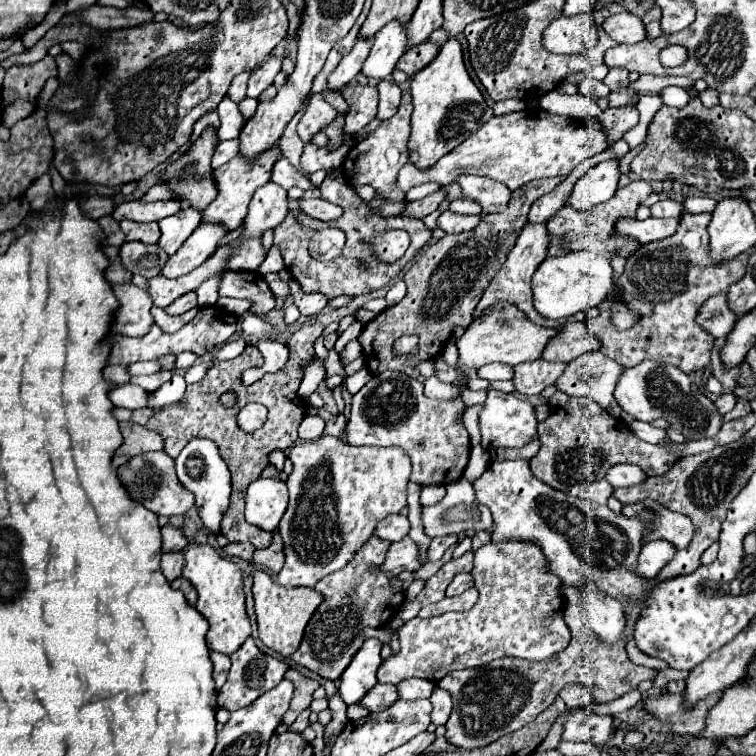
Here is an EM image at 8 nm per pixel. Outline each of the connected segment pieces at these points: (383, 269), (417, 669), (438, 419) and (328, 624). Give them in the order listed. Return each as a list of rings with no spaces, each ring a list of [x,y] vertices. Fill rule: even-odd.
[[[332,175],[326,177],[319,187],[321,191],[321,198],[330,201],[330,203],[336,203],[344,209],[344,213],[336,219],[336,221],[328,221],[328,223],[322,223],[322,221],[316,221],[316,219],[310,219],[308,215],[304,215],[300,209],[292,209],[288,213],[288,217],[284,219],[284,223],[280,223],[276,229],[274,229],[274,245],[280,247],[282,251],[282,257],[284,257],[284,263],[288,267],[288,271],[292,273],[294,279],[298,279],[300,287],[306,291],[306,293],[322,293],[326,297],[338,297],[338,295],[362,295],[362,293],[370,293],[370,291],[376,291],[376,289],[382,289],[384,285],[388,285],[398,273],[400,269],[428,243],[428,239],[432,237],[430,229],[426,229],[424,221],[420,219],[414,219],[414,217],[404,217],[404,215],[398,215],[398,217],[378,217],[378,215],[370,215],[370,209],[368,205],[358,197],[358,193],[348,185],[348,181],[344,179],[334,179]],[[322,227],[338,227],[346,233],[346,249],[342,251],[340,257],[332,259],[332,261],[316,261],[310,257],[308,253],[308,243],[312,239],[312,235],[322,229]],[[378,229],[404,229],[406,233],[412,235],[410,239],[410,247],[406,249],[404,257],[398,259],[396,263],[392,265],[384,265],[380,263],[372,251],[370,251],[370,239],[378,233]]]
[[[488,541],[474,551],[474,587],[480,597],[468,613],[444,613],[432,619],[414,617],[398,629],[400,653],[378,669],[378,683],[398,685],[410,677],[438,681],[450,671],[480,667],[500,657],[546,661],[570,643],[564,623],[562,581],[548,569],[542,549],[524,541]]]
[[[384,371],[372,377],[366,387],[354,395],[346,425],[348,443],[402,447],[412,459],[410,481],[418,485],[448,485],[464,473],[470,455],[468,431],[456,423],[462,407],[460,397],[452,401],[428,399],[422,393],[420,381],[396,371]]]
[[[370,537],[368,543],[354,555],[354,559],[344,569],[330,573],[328,577],[316,583],[316,591],[324,595],[324,601],[308,621],[304,639],[296,653],[290,655],[290,659],[318,673],[324,679],[338,681],[344,669],[350,665],[356,651],[364,643],[360,631],[364,627],[384,627],[390,623],[390,619],[398,613],[398,609],[404,603],[402,581],[390,573],[370,571],[370,567],[380,567],[384,563],[388,547],[388,541]]]

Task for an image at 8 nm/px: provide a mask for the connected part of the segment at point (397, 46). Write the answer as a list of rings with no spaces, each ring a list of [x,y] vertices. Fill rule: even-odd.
[[[398,21],[384,25],[372,41],[370,55],[362,65],[362,75],[378,81],[386,79],[406,51],[406,39],[406,25],[400,25]]]

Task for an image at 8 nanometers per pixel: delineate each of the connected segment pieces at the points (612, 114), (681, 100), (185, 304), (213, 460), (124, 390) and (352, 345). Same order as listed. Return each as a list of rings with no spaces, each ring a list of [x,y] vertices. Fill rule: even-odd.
[[[622,105],[614,109],[604,109],[598,117],[602,131],[608,137],[608,147],[612,147],[622,135],[638,123],[638,111],[632,105]]]
[[[664,87],[662,91],[660,91],[660,99],[662,99],[662,103],[664,105],[668,105],[668,107],[682,107],[682,105],[686,105],[688,103],[688,95],[686,95],[686,91],[682,89],[682,87]]]
[[[190,291],[190,293],[178,297],[178,299],[176,299],[172,305],[168,305],[164,311],[166,311],[168,315],[182,315],[182,313],[194,309],[194,307],[198,307],[198,301],[196,301],[196,293]]]
[[[196,437],[196,439],[188,441],[188,445],[176,457],[176,473],[178,473],[180,483],[188,491],[194,493],[198,515],[202,519],[204,529],[208,529],[212,535],[218,535],[220,533],[220,521],[222,521],[224,513],[228,511],[228,493],[230,493],[230,471],[218,453],[218,447],[210,439]],[[190,467],[200,467],[204,471],[204,475],[200,479],[192,479],[188,475]]]
[[[118,385],[116,389],[110,391],[110,399],[116,407],[126,407],[126,409],[142,409],[146,407],[148,401],[148,393],[138,387],[138,385]]]
[[[356,339],[350,341],[350,343],[346,345],[346,349],[342,351],[342,357],[344,357],[344,365],[350,363],[350,361],[354,361],[354,359],[358,359],[358,357],[362,357],[362,347],[360,347],[360,343],[358,343]]]

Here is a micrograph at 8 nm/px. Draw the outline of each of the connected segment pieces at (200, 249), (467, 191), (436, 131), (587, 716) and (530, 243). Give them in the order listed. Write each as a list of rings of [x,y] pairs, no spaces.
[[[200,223],[200,227],[192,231],[188,241],[184,241],[182,247],[166,261],[162,275],[168,279],[176,279],[190,273],[216,251],[218,241],[224,239],[226,235],[228,231],[222,225]]]
[[[460,175],[456,183],[462,187],[466,199],[474,199],[482,205],[484,213],[498,213],[504,211],[510,201],[510,189],[504,183],[492,181],[488,177],[476,175]]]
[[[450,37],[436,61],[432,61],[428,67],[424,67],[420,73],[412,77],[412,133],[408,139],[408,151],[410,151],[410,163],[414,163],[418,169],[428,169],[450,153],[456,145],[460,145],[464,139],[474,135],[494,113],[492,109],[484,103],[482,93],[470,79],[466,67],[464,67],[464,57],[462,57],[462,47],[460,43]]]
[[[570,709],[562,723],[562,741],[600,745],[610,739],[610,729],[610,715],[598,715],[592,709]]]
[[[528,223],[524,227],[524,231],[520,233],[514,249],[508,253],[508,259],[504,261],[502,269],[496,273],[496,277],[490,281],[488,289],[484,291],[478,307],[474,309],[474,319],[478,315],[482,315],[486,309],[490,309],[492,305],[504,301],[504,303],[512,303],[516,305],[520,311],[524,311],[524,315],[528,315],[530,321],[542,325],[542,327],[560,327],[564,325],[566,321],[548,321],[544,317],[540,317],[540,313],[536,313],[534,305],[532,305],[532,287],[530,287],[530,279],[534,275],[534,271],[538,269],[538,265],[546,259],[548,255],[548,233],[546,233],[546,225],[534,225],[534,223]]]

